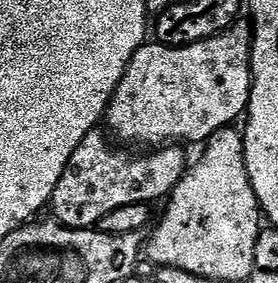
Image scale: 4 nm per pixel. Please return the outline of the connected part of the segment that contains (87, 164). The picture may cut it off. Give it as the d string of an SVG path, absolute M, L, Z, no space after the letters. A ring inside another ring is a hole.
M94 132L85 137L83 144L75 148L75 156L71 156L59 184L55 184L52 217L72 230L94 229L107 212L127 208L127 204L154 204L168 199L187 169L185 154L181 151L184 149L161 148L149 152L146 158L128 158L125 154L116 154L109 147L110 139L102 134Z

